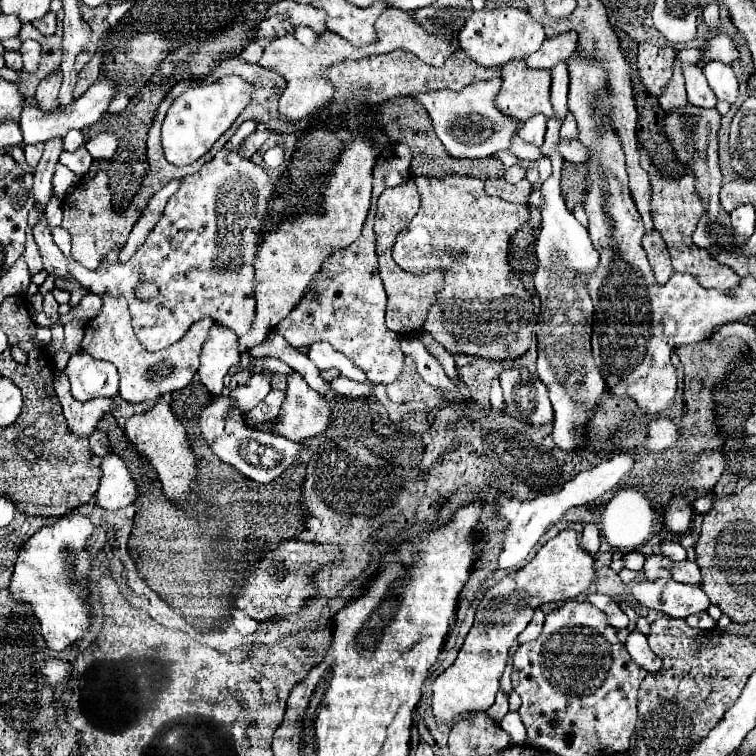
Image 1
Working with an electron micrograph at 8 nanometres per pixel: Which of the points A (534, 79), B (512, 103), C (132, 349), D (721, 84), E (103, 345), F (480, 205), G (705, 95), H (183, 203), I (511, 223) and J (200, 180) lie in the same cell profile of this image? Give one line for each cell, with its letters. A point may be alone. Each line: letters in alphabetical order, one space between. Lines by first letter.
A B
C E
D
F I
G
H J

